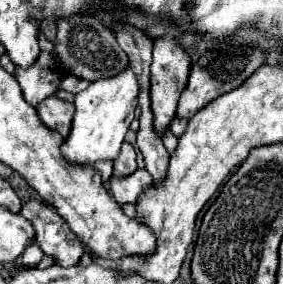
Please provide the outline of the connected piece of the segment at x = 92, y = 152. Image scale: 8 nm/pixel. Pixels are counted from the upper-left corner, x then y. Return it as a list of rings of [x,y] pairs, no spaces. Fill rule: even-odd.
[[[131,66],[119,72],[113,78],[97,80],[89,84],[87,90],[75,96],[75,118],[67,140],[63,142],[63,156],[73,164],[97,164],[99,160],[115,160],[119,156],[121,144],[129,130],[129,124],[135,118],[139,84]]]

